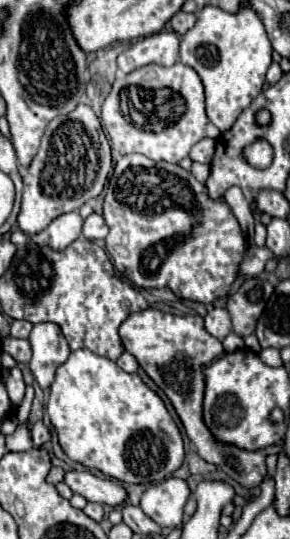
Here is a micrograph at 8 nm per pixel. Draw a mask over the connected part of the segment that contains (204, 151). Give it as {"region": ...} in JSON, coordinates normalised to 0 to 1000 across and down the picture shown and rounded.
{"region":[[[707,254],[707,258],[693,258],[693,262],[679,262],[679,265],[666,269],[652,291],[659,291],[666,299],[679,299],[679,302],[728,302],[734,280],[741,280],[741,258]]]}

